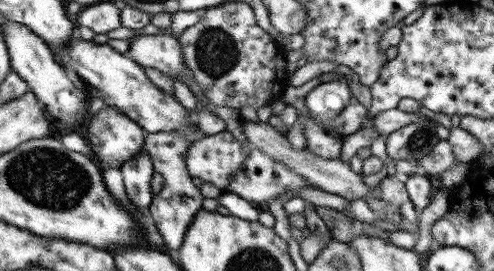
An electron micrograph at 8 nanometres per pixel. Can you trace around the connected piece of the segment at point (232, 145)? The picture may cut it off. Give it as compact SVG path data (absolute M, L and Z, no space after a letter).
M224 130L189 145L184 163L191 177L211 183L222 193L227 191L229 175L241 169L246 157L242 145Z

